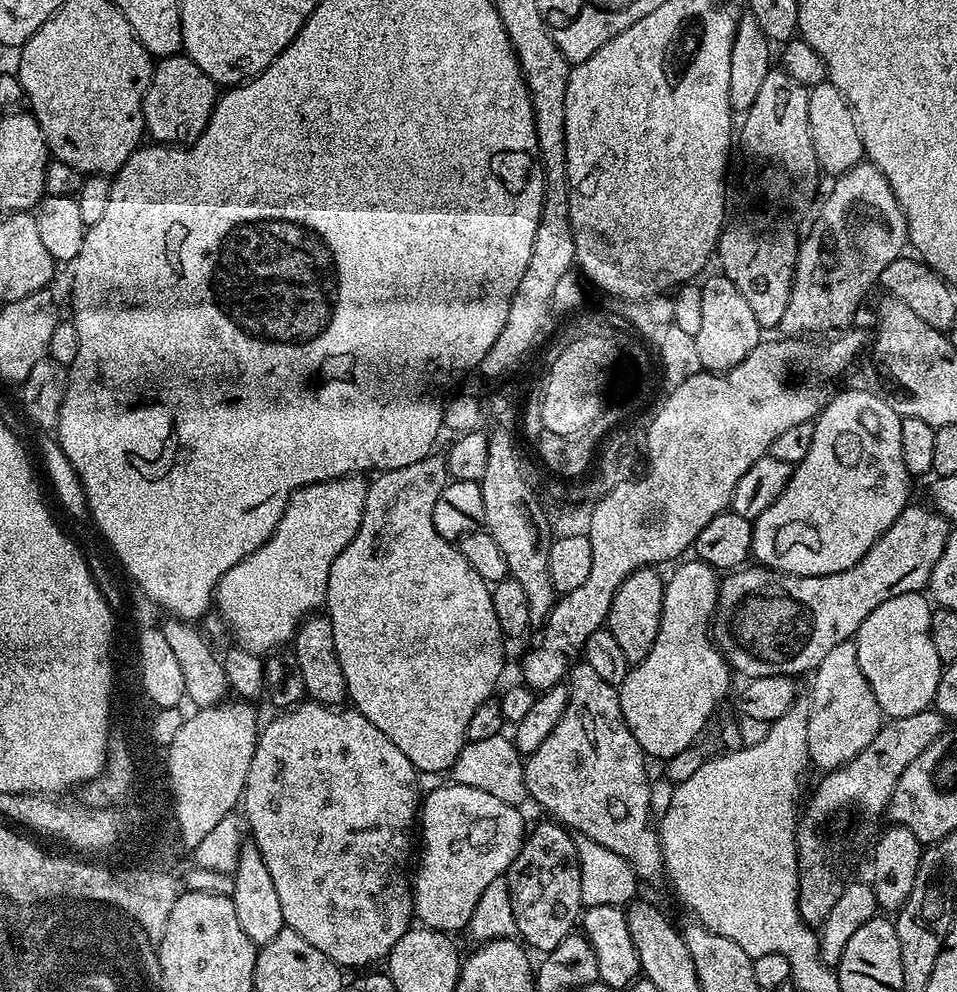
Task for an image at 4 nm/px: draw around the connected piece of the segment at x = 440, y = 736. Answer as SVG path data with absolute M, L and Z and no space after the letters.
M429 454L425 460L419 460L410 466L385 471L383 474L377 475L380 477L373 482L372 489L367 489L364 498L364 517L360 519L360 528L356 532L356 537L336 555L336 561L333 562L328 575L326 615L332 622L332 637L338 654L338 662L342 666L342 674L346 678L348 696L356 703L353 704L355 711L361 712L370 722L374 722L374 726L378 726L378 730L382 730L382 734L386 734L386 738L390 738L390 742L394 742L394 746L398 746L398 750L402 750L402 754L406 754L406 758L410 758L417 773L434 771L444 774L451 769L459 757L459 752L464 748L466 726L470 722L474 710L478 710L478 706L482 706L485 700L495 693L492 691L495 690L496 683L499 682L500 675L504 672L506 637L500 631L498 618L494 614L489 585L466 562L459 547L453 546L447 539L440 536L432 521L432 511L435 508L436 499L439 498L449 479L445 457L436 455Z

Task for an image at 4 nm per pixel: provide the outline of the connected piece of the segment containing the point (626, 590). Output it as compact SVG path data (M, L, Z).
M649 566L630 573L616 587L616 592L612 595L612 604L608 608L606 627L610 634L614 634L618 647L622 649L622 654L626 654L626 662L630 666L642 663L658 638L666 580L656 572L659 571Z

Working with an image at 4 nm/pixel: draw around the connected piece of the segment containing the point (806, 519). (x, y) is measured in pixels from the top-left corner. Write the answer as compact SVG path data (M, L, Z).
M837 391L829 399L823 412L816 417L814 442L810 446L810 454L806 454L806 458L802 458L802 462L793 467L786 490L782 490L778 499L752 525L752 556L757 565L773 568L777 574L790 576L829 576L830 574L838 574L842 570L850 570L850 566L858 563L866 554L866 550L870 550L870 546L874 546L874 542L878 538L882 538L882 534L886 530L890 530L890 526L894 526L894 518L898 518L898 514L902 514L902 510L908 507L910 503L910 497L908 497L910 477L906 470L906 462L902 462L902 418L897 412L890 410L890 406L886 406L886 402L882 402L882 398L876 395L875 391L867 391Z

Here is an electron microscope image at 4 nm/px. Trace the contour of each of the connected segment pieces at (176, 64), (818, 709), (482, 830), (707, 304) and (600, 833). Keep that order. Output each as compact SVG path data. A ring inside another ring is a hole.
M187 54L165 56L152 69L152 81L144 95L144 126L153 141L165 146L187 146L199 138L216 108L218 85L195 64Z
M852 640L842 642L834 650L830 650L830 654L826 654L826 658L822 658L820 665L811 673L810 679L812 679L812 693L807 697L810 702L810 722L806 726L809 761L824 768L820 770L841 768L843 764L862 754L862 750L866 750L866 746L874 742L874 734L878 734L878 730L882 727L878 698L874 698L874 690L870 690L870 682L866 682L858 666L856 645Z
M453 782L443 784L423 797L420 806L422 860L412 884L413 913L421 925L447 934L467 927L482 892L492 882L501 879L496 874L496 868L503 868L507 873L524 844L526 827L522 812L519 807L507 805L484 790Z
M716 274L708 281L700 284L702 290L702 323L695 336L698 346L698 358L702 358L702 369L710 372L728 372L742 358L754 350L762 342L762 329L758 318L754 318L754 310L750 310L750 302L738 290L730 278Z
M583 662L572 665L566 683L568 701L562 718L558 718L558 726L554 726L554 730L546 734L542 746L527 753L523 761L526 790L531 803L541 804L552 815L549 817L553 821L563 824L573 833L581 832L579 835L583 839L598 842L598 846L630 862L641 881L656 880L659 876L661 879L665 875L664 855L650 806L652 786L648 776L649 761L622 714L617 685L603 680L589 664Z

